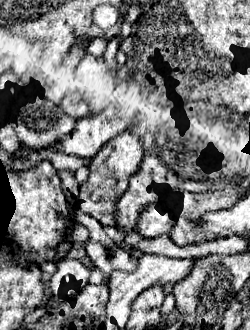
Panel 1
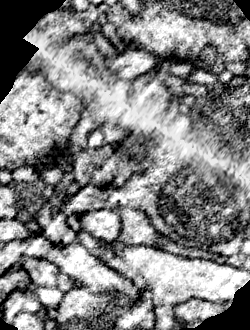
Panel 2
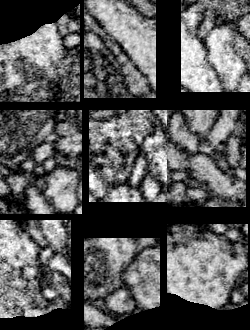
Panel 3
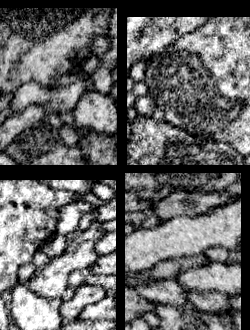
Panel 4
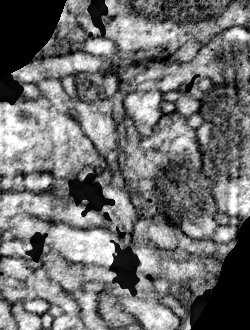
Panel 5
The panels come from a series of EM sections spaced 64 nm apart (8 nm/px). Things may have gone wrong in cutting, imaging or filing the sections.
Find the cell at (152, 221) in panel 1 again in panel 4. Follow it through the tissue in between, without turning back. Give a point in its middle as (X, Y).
(109, 243)

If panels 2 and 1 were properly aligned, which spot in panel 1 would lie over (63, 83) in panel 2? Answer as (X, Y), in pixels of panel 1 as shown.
(23, 164)

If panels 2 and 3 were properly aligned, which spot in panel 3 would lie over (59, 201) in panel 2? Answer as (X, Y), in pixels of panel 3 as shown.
(200, 169)

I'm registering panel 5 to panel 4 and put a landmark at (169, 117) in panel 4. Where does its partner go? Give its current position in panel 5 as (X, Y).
(200, 132)

